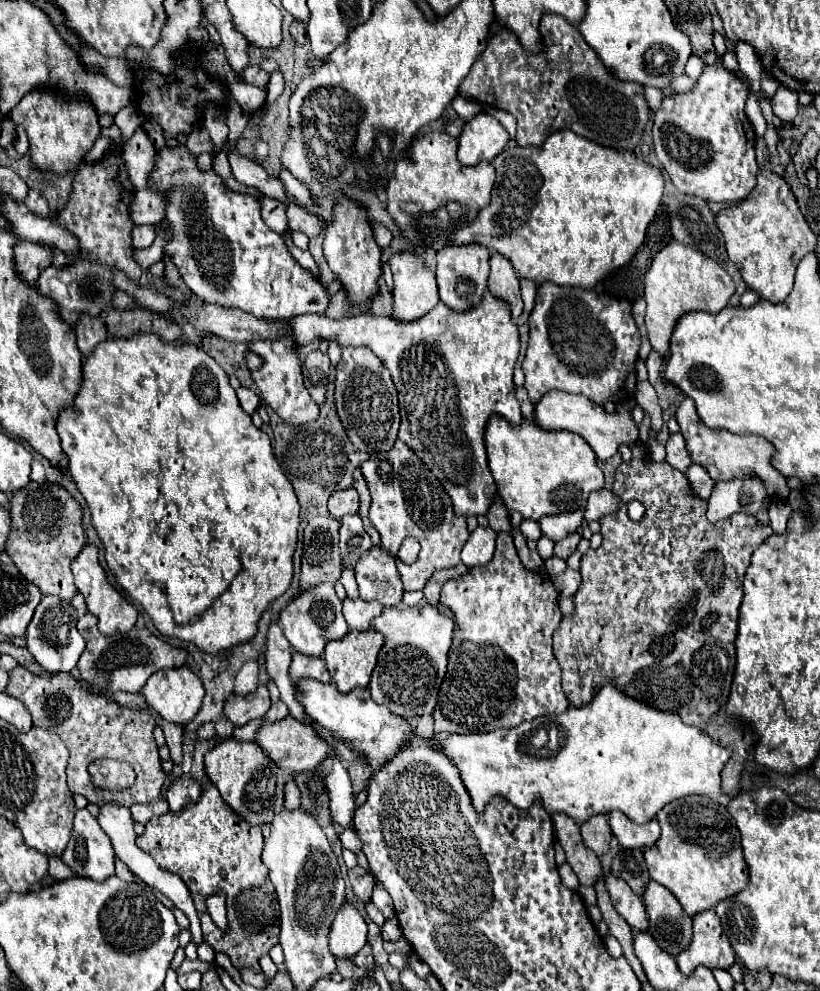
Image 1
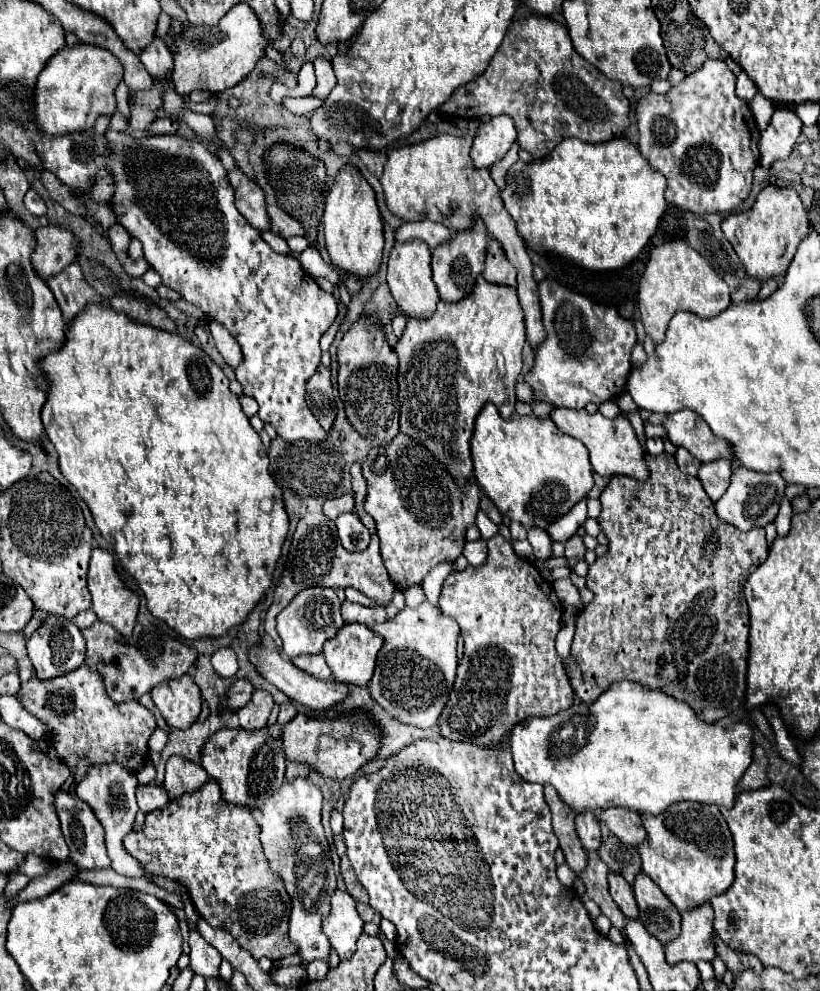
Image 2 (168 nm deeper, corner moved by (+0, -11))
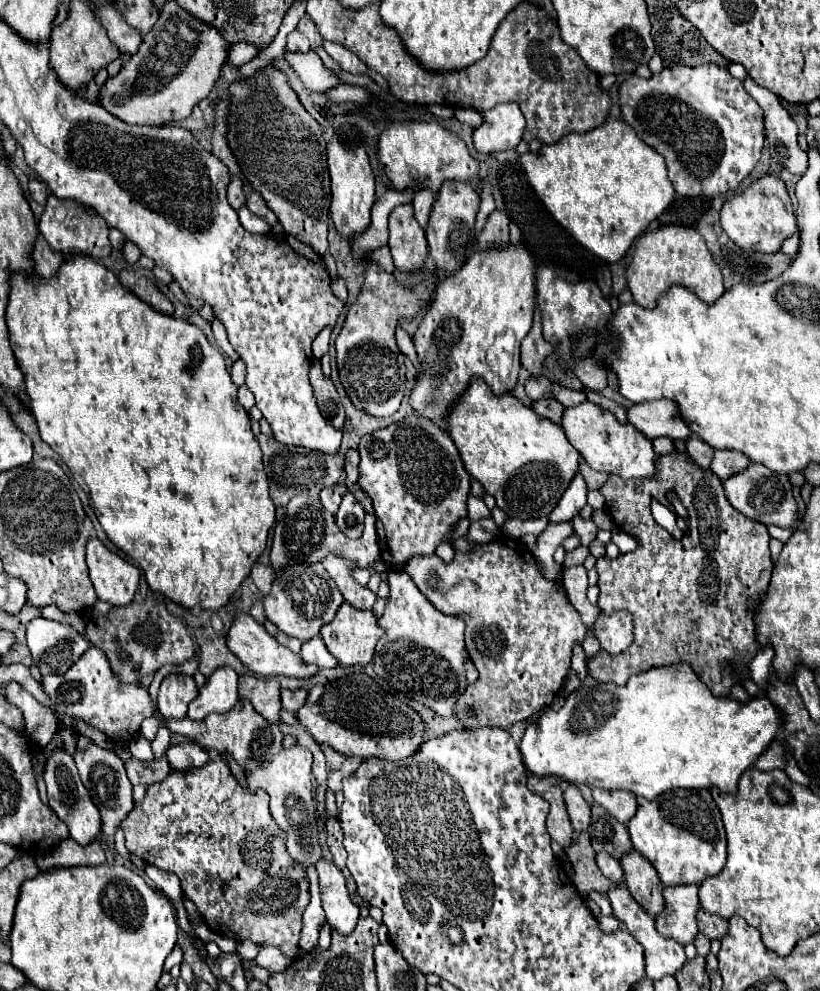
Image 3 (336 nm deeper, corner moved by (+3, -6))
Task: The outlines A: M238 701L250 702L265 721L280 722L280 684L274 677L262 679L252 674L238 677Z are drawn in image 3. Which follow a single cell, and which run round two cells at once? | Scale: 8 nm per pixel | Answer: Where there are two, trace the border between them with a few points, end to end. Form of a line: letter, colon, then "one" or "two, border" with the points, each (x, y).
A: one

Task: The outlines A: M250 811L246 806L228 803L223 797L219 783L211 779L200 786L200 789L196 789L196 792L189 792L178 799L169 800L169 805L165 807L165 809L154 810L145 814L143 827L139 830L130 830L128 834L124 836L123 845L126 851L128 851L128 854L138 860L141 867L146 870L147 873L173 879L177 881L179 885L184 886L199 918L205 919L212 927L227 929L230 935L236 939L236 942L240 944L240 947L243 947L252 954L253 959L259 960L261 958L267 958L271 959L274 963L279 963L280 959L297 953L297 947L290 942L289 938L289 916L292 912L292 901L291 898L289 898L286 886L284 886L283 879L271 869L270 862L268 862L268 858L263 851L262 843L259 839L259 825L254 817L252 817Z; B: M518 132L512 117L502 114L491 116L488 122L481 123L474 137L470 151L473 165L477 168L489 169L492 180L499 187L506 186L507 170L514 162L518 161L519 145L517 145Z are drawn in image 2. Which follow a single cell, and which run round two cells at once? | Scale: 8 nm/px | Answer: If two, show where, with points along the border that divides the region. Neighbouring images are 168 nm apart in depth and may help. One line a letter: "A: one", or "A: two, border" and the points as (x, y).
A: one
B: two, border (516, 144), (502, 156), (488, 168)

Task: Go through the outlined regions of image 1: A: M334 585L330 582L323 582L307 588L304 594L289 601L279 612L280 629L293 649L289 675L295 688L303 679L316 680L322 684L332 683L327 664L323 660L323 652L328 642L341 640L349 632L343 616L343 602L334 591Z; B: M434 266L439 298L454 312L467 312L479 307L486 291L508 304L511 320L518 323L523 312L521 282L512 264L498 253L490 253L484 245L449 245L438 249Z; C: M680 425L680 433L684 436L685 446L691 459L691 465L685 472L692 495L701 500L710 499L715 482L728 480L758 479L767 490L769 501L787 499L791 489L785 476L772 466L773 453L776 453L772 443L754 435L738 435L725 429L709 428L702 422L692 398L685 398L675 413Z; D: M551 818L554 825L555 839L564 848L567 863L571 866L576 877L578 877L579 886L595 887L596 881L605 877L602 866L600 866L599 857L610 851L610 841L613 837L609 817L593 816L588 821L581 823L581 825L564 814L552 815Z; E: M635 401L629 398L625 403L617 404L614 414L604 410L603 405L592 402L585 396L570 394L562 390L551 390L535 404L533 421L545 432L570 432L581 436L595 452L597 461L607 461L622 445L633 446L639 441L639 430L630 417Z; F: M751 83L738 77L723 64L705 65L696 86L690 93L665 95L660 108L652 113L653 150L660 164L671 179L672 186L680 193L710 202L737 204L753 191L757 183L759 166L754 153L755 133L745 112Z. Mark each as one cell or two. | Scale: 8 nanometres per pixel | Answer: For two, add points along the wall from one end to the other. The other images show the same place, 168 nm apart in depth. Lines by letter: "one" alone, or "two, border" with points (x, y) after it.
A: two, border (293, 651), (295, 650), (314, 657), (322, 657)
B: two, border (491, 253), (488, 260), (487, 290)
C: two, border (691, 463), (698, 463), (715, 481)
D: two, border (580, 825), (581, 840), (599, 856)
E: one
F: one

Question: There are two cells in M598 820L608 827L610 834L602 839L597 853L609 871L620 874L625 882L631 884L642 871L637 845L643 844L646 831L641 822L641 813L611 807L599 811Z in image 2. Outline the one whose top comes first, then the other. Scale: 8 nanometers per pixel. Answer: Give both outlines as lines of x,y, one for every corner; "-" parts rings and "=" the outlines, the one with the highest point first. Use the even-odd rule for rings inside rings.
611,807
599,811
598,820
625,845
637,848
637,845
643,844
646,831
641,822
641,813
622,807
=
609,834
608,837
602,839
597,853
606,863
609,871
620,874
621,878
630,884
642,871
642,860
637,848
625,845
614,834

